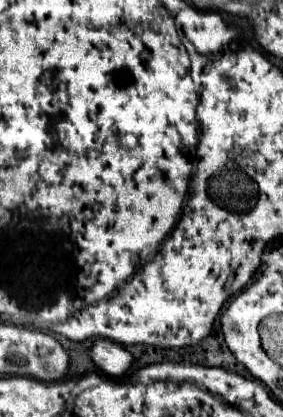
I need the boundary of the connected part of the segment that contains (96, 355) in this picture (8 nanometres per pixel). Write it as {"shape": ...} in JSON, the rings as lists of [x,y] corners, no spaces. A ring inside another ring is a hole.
{"shape":[[[96,339],[90,349],[92,361],[110,375],[124,375],[132,363],[132,355],[114,341]]]}

